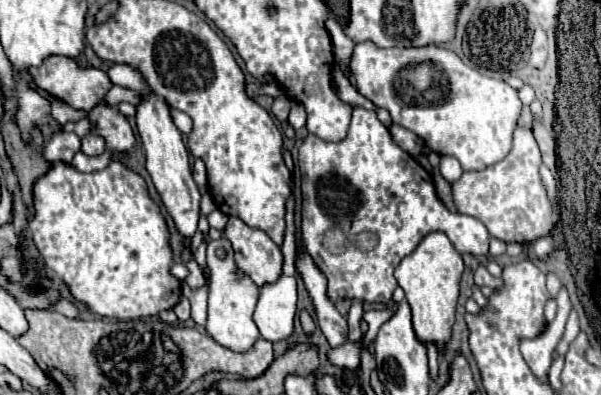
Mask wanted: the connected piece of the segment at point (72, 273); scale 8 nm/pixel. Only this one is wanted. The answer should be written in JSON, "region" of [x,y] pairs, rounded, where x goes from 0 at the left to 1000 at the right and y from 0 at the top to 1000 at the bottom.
{"region":[[[183,410],[173,430],[153,441],[136,441],[113,415],[87,415],[55,471],[55,522],[60,547],[47,577],[60,628],[77,673],[106,709],[116,744],[153,795],[186,800],[193,810],[230,810],[263,800],[300,765],[303,719],[283,694],[290,638],[276,557],[266,522],[250,501],[243,456],[203,410]]]}

